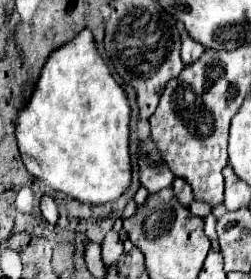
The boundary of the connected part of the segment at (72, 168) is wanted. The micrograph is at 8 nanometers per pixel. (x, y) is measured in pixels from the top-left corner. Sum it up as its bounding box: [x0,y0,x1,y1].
[16,29,130,205]

